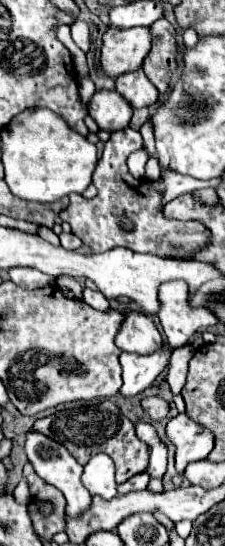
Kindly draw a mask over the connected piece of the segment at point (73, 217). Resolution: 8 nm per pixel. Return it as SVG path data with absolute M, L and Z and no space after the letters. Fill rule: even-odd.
M122 129L114 131L110 141L104 145L104 153L94 169L94 185L98 189L98 195L94 199L84 199L82 195L70 195L70 205L60 213L62 221L68 221L72 227L72 233L84 241L92 249L92 253L102 253L114 247L126 247L136 253L154 253L160 257L176 257L176 255L188 255L192 251L198 251L206 245L208 235L204 225L198 225L198 221L166 221L162 217L160 199L162 195L156 193L150 185L144 181L138 181L130 175L126 167L126 159L130 153L138 151L142 147L142 137L134 129ZM128 217L134 221L132 231L124 231L120 227L120 221Z

